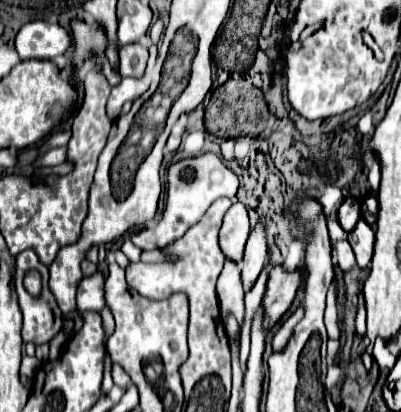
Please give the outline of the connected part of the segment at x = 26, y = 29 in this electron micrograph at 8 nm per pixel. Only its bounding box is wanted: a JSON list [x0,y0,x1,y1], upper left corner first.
[16,22,72,60]

